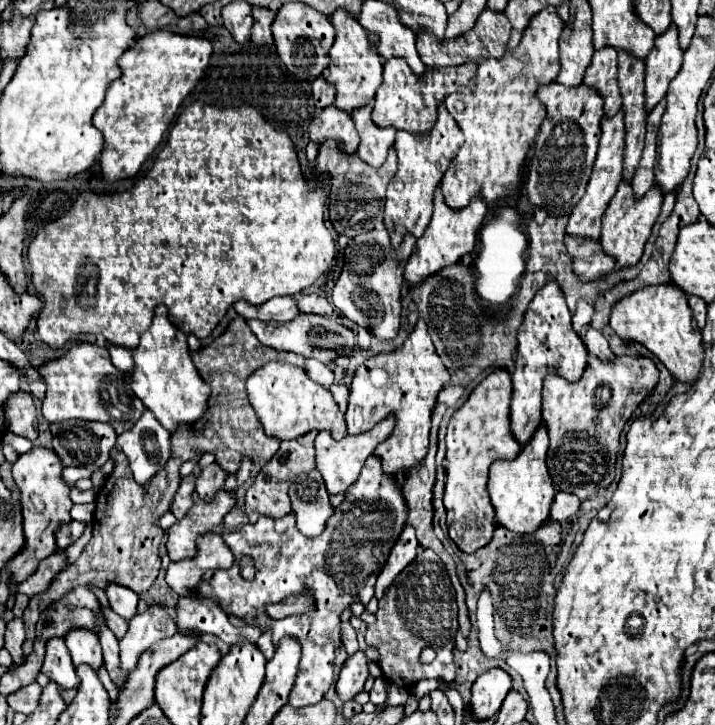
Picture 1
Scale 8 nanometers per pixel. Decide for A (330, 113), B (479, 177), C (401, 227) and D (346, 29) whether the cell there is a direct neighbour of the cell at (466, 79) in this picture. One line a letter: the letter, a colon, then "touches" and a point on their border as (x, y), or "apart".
A: apart
B: touches (464, 88)
C: touches (427, 130)
D: touches (381, 80)

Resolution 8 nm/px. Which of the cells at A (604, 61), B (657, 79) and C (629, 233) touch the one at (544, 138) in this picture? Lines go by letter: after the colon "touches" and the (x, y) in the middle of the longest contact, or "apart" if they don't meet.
A: touches (598, 92)
B: apart
C: apart

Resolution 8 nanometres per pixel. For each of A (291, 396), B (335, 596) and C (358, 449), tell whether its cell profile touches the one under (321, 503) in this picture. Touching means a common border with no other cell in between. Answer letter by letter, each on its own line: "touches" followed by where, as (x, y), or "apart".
A: apart
B: touches (305, 534)
C: touches (323, 480)

